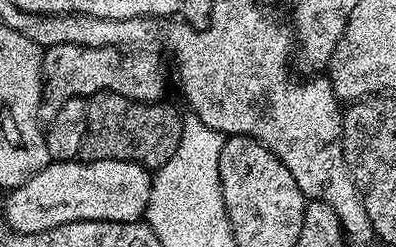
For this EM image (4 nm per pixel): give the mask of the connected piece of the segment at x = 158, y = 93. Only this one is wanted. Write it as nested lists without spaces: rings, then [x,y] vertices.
[[[75,44],[50,46],[43,54],[43,93],[41,96],[42,123],[55,120],[55,112],[72,98],[85,98],[98,94],[100,90],[110,90],[119,96],[127,96],[136,102],[159,102],[165,95],[165,70],[153,54],[122,53],[112,46],[87,48]]]

